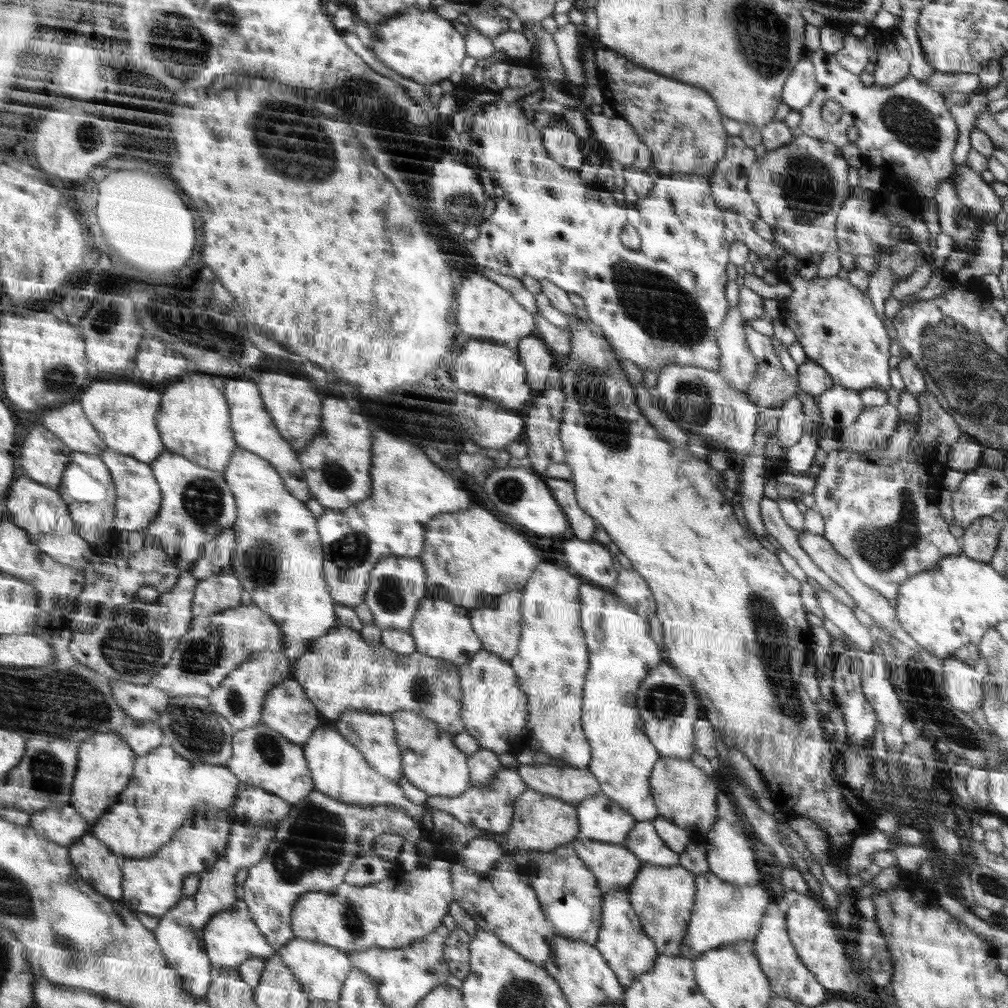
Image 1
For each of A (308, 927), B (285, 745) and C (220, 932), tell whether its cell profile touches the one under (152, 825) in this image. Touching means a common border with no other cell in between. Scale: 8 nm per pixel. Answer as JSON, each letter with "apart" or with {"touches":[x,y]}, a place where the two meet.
{"A":"apart","B":{"touches":[233,772]},"C":"apart"}

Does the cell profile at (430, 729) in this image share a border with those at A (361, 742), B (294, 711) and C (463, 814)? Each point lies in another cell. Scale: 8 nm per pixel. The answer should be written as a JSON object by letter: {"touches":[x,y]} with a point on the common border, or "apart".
{"A":{"touches":[398,743]},"B":"apart","C":{"touches":[450,796]}}

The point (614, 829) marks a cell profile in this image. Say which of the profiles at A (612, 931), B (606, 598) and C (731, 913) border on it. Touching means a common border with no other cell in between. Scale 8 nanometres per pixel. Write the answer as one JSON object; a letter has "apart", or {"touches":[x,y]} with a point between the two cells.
{"A":"apart","B":{"touches":[619,805]},"C":"apart"}

